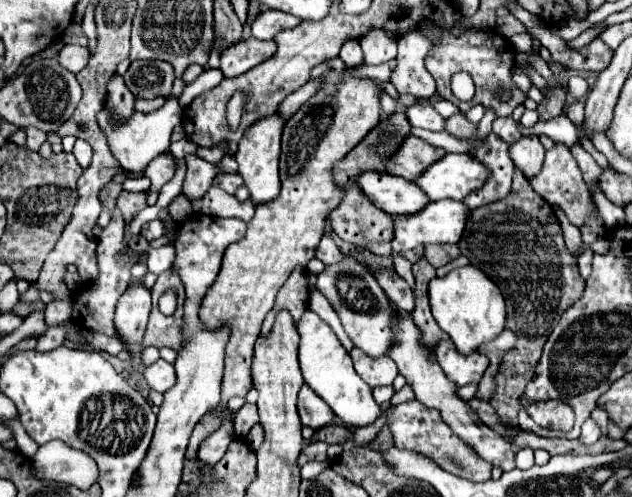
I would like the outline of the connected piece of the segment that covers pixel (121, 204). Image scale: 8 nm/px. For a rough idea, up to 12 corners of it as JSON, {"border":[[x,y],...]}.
{"border":[[122,191],[118,209],[132,221],[146,207],[146,193]]}

